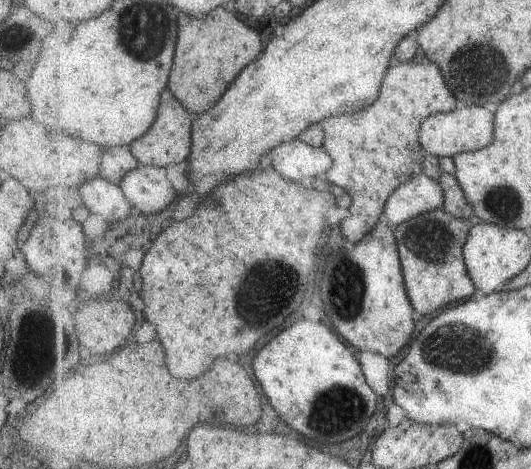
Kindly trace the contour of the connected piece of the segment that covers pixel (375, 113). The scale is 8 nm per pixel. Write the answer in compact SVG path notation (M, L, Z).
M416 60L398 63L392 61L382 84L379 102L375 102L371 108L359 114L335 116L320 122L326 132L324 147L334 158L333 166L326 172L324 178L328 183L345 189L351 196L350 217L343 219L339 224L343 236L355 245L379 224L379 218L384 214L390 196L402 184L423 172L423 160L427 154L430 154L420 141L423 122L431 115L454 111L460 105L458 98L451 92L450 86L447 86L442 67L437 64L433 62L422 64Z

